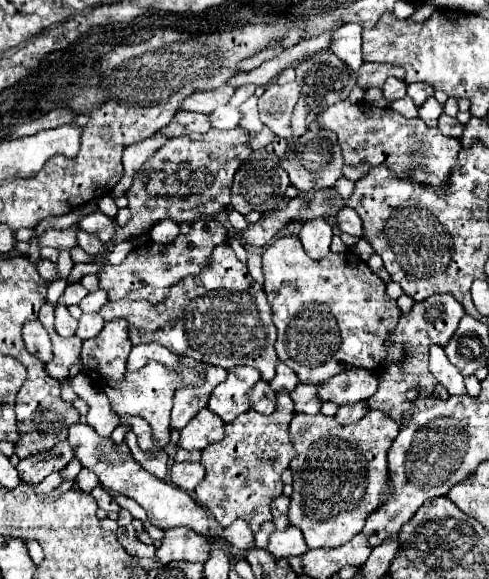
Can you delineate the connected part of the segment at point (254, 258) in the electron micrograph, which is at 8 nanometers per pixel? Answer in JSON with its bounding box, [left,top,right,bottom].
[246,247,264,285]

